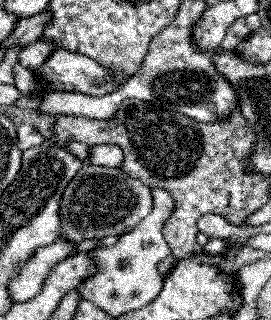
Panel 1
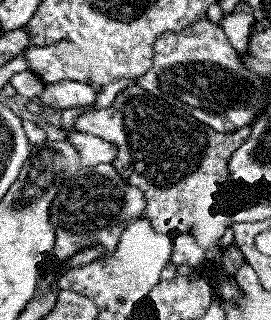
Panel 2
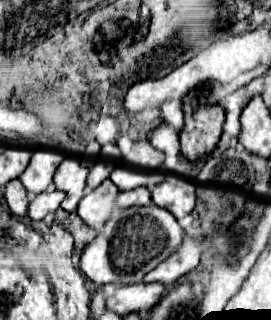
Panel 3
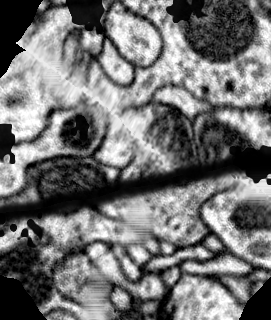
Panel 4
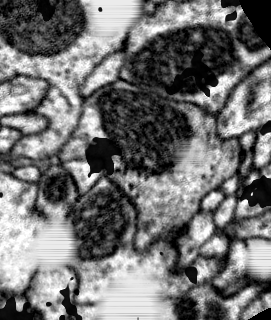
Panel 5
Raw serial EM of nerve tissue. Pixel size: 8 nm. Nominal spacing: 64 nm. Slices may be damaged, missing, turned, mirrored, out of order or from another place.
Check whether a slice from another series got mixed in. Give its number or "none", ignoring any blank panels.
3

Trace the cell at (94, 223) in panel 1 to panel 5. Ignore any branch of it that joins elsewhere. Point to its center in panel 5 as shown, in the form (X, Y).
(98, 243)

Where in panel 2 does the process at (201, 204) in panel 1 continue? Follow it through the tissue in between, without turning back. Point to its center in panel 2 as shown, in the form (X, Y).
(181, 166)

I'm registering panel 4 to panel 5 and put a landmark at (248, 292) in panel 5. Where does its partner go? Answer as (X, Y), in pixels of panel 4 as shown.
(72, 305)

